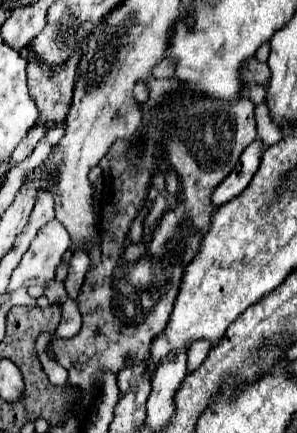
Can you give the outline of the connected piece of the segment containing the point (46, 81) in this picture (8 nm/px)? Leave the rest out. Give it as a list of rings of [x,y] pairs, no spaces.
[[[26,48],[20,52],[22,58],[28,60],[28,92],[38,104],[40,120],[38,122],[54,122],[60,124],[66,120],[70,110],[72,90],[74,90],[74,72],[82,50],[74,54],[64,66],[50,72],[40,60],[36,60]]]

